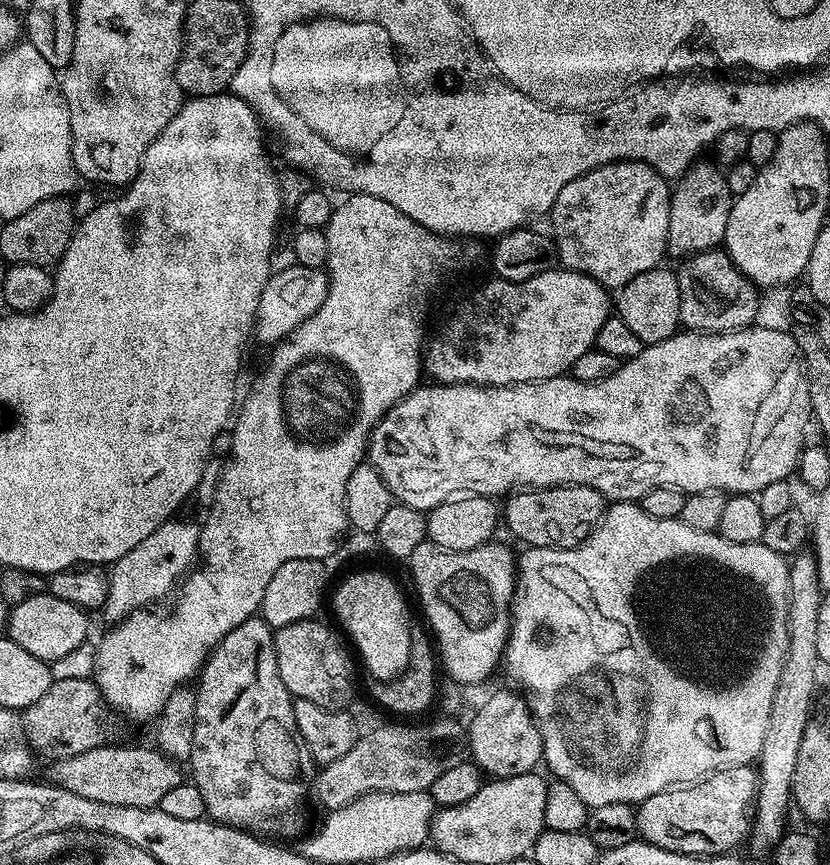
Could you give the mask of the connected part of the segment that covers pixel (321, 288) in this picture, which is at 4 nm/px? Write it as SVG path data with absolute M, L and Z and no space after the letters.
M287 268L285 272L269 275L266 286L262 290L262 298L258 298L256 321L252 324L254 340L260 344L275 346L289 336L306 318L310 318L326 302L328 293L328 273L319 268Z

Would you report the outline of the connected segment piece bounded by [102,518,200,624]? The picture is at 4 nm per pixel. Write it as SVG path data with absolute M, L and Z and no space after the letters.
M176 518L164 523L148 538L142 538L142 542L138 542L130 554L110 566L108 598L102 609L109 623L120 623L130 613L149 607L155 596L162 595L170 584L175 585L193 567L199 557L200 528L198 524L179 520Z

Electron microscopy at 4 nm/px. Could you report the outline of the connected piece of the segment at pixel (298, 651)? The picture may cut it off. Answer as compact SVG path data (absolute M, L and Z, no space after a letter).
M320 618L299 620L285 628L275 629L272 648L276 652L278 674L288 693L296 700L314 702L331 712L347 709L356 684L352 681L352 668L348 656L336 636Z

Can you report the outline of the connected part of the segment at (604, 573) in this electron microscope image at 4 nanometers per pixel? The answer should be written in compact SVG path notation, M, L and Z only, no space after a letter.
M616 502L616 503L613 503L613 504L612 504L612 505L611 505L611 507L609 507L609 508L608 508L608 509L607 509L607 511L605 511L605 513L604 513L604 516L603 516L603 517L602 517L602 518L601 518L601 519L600 519L600 524L599 524L599 526L597 526L597 527L596 527L596 529L595 529L595 530L593 530L593 532L592 532L592 535L591 535L591 536L589 536L589 537L588 537L588 539L587 539L587 540L585 540L585 541L584 541L584 543L583 543L583 544L579 544L579 546L578 546L578 547L576 547L576 548L533 548L533 547L531 547L531 546L528 546L528 547L525 547L525 548L524 548L524 549L523 549L523 551L524 551L524 553L523 553L523 552L522 552L522 551L521 551L521 552L520 552L520 553L519 553L519 556L518 556L518 595L517 595L517 596L516 596L516 597L515 597L515 600L514 600L514 615L513 615L513 618L512 618L512 631L511 631L511 633L510 633L510 635L509 635L509 637L508 637L508 646L507 646L507 649L506 649L506 664L509 664L509 666L510 666L510 667L512 667L512 672L513 672L513 674L514 674L514 675L516 675L516 676L517 676L517 678L518 678L518 679L520 679L520 680L521 680L521 682L522 682L522 683L524 683L524 684L525 684L525 686L526 686L526 687L528 687L528 688L529 688L529 690L530 690L530 691L532 691L532 692L533 692L533 694L534 694L534 695L536 695L536 708L535 708L535 704L534 704L534 715L535 715L535 717L536 717L536 723L537 723L537 724L539 724L539 726L540 726L540 733L541 733L541 734L542 734L542 742L543 742L543 743L544 743L544 758L543 758L543 763L544 763L544 764L545 764L545 765L547 765L547 764L548 764L548 768L549 768L549 770L550 770L550 771L552 771L552 772L553 772L553 774L554 774L554 775L556 775L556 776L553 776L553 777L555 777L555 779L556 779L556 780L557 780L557 781L559 781L559 783L562 783L562 784L565 784L565 785L566 785L566 786L570 786L570 790L574 790L574 794L578 794L578 798L582 798L582 802L583 802L583 803L584 803L584 804L587 804L587 805L588 805L588 807L589 807L589 809L593 809L593 808L597 808L597 807L598 807L598 806L610 806L610 805L611 805L611 804L631 804L631 805L633 805L633 806L636 806L636 805L639 805L639 803L640 803L640 801L642 801L642 800L645 800L645 799L646 799L646 798L650 798L650 797L651 797L651 796L653 796L653 795L654 795L654 794L658 794L658 793L659 793L659 792L666 792L666 791L668 791L668 789L670 789L670 788L678 788L678 787L681 787L681 786L691 786L691 785L693 785L693 784L698 784L698 783L701 783L701 781L703 781L703 780L704 780L704 779L705 779L705 778L708 778L708 777L711 777L711 776L712 776L712 775L713 775L713 774L715 774L715 773L718 773L718 772L725 772L725 771L726 771L726 770L727 770L727 768L737 768L737 767L738 767L738 766L742 766L742 765L743 765L743 764L752 764L752 763L753 763L753 762L756 762L756 761L759 761L759 758L760 758L760 751L761 751L761 750L762 750L762 746L763 746L763 745L764 745L764 743L765 743L765 742L766 742L766 726L770 726L770 708L771 708L771 707L772 707L772 706L774 706L774 696L775 696L775 694L776 694L776 691L777 691L777 690L778 690L778 684L779 684L779 682L780 682L780 679L781 679L781 678L782 678L782 670L783 670L783 669L784 669L784 663L785 663L785 662L786 662L786 660L787 660L787 658L788 658L788 566L789 566L789 561L788 561L788 560L787 560L787 559L785 559L785 557L783 557L783 556L780 556L780 555L778 555L778 554L777 554L777 552L775 552L775 551L774 551L774 550L770 550L770 546L766 546L766 545L765 545L765 544L762 544L762 543L758 543L758 544L743 544L743 543L742 543L742 542L730 542L730 541L729 541L729 540L727 540L727 538L725 538L725 536L722 536L722 535L720 535L720 533L719 533L719 531L715 531L715 532L703 532L703 531L702 531L702 530L694 530L694 526L690 526L690 525L689 525L689 524L685 524L685 523L684 523L684 521L683 521L683 520L681 520L681 519L679 519L679 518L677 518L677 519L675 519L675 520L663 520L663 519L662 519L662 518L650 518L650 514L646 514L646 513L645 513L645 512L643 512L643 510L641 510L641 508L640 508L640 505L639 505L639 503L636 503L636 502Z

